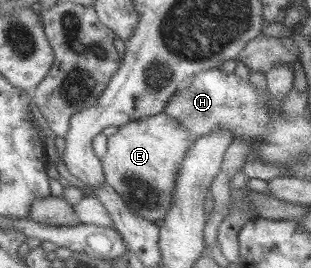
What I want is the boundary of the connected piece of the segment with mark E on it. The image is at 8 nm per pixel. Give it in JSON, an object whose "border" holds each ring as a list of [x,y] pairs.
{"border":[[[166,111],[131,121],[107,137],[107,152],[102,158],[106,183],[120,193],[135,214],[152,222],[166,221],[183,160],[198,139]]]}

